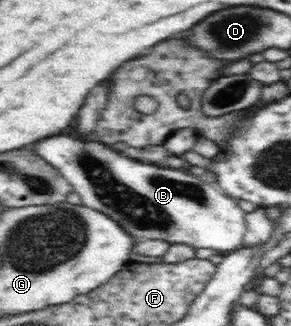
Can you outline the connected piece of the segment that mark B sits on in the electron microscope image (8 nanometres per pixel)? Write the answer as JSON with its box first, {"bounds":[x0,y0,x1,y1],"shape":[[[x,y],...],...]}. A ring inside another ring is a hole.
{"bounds":[33,135,246,253],"shape":[[[54,135],[33,145],[36,153],[58,170],[90,209],[117,221],[132,237],[172,244],[207,247],[217,253],[232,252],[243,245],[246,212],[216,182],[202,183],[195,175],[162,169],[124,157],[102,143],[86,143],[68,135]]]}

